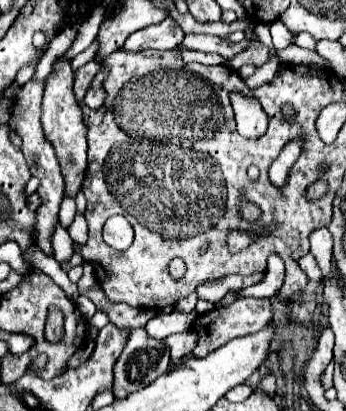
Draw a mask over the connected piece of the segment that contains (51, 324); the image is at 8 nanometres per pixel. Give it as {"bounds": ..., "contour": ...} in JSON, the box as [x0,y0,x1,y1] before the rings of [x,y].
{"bounds":[45,307,63,341],"contour":[[[57,307],[49,309],[45,335],[49,341],[59,341],[63,337],[63,311],[61,309],[57,309]]]}

